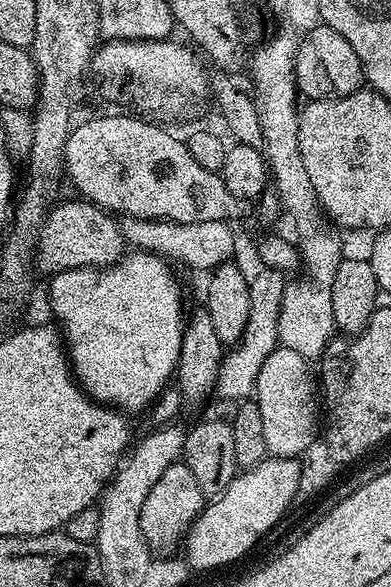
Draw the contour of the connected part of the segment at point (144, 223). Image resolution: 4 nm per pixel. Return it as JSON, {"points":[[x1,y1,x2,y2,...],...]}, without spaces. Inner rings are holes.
{"points":[[122,216,119,224,121,234,130,246,148,253,156,253,158,257,170,262,182,261,193,269,212,271,232,258,229,256,233,253,233,233,224,221,185,223]]}

